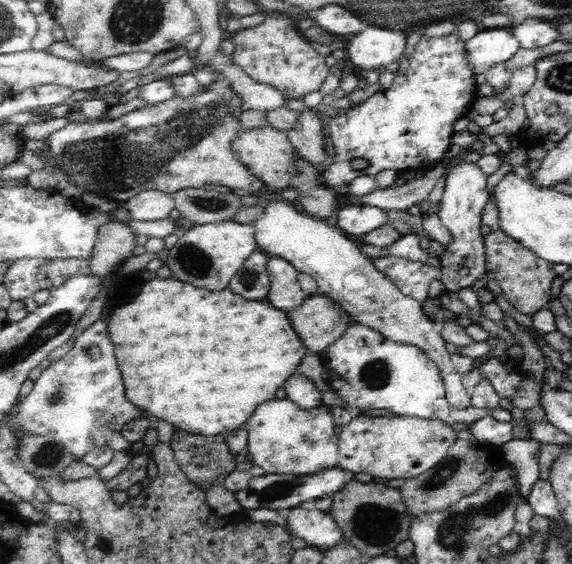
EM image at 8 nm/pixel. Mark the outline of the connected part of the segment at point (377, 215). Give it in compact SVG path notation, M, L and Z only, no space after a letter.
M341 205L335 227L351 235L365 235L389 223L387 210L370 205Z

